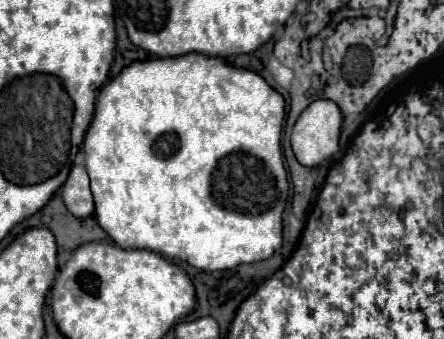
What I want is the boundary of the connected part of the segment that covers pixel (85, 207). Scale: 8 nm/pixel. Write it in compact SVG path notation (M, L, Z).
M73 165L65 185L61 187L63 201L75 217L89 217L93 213L93 197L89 191L89 175L85 167Z

